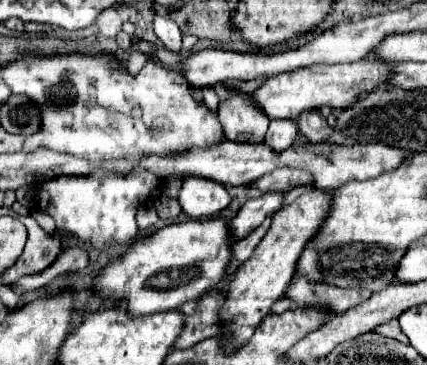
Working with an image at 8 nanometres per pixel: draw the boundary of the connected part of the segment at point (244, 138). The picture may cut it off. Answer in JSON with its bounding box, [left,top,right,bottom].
[218,93,270,143]

